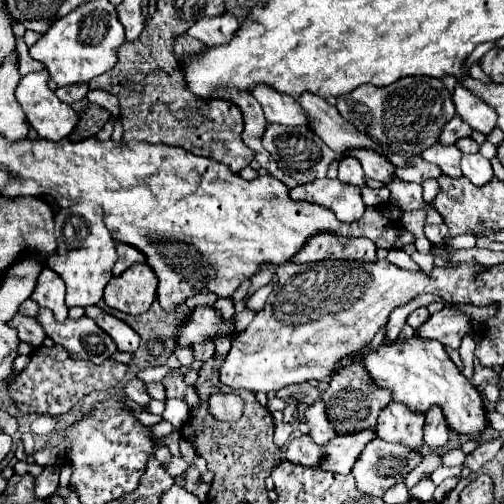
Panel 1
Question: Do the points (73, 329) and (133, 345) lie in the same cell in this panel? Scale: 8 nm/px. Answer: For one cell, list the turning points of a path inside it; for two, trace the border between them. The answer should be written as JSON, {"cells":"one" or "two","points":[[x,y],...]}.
{"cells":"two","points":[[85,315],[93,318],[100,328],[103,328],[111,335],[115,340],[118,351]]}

